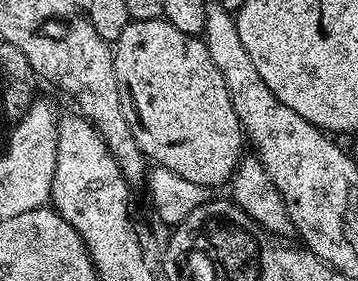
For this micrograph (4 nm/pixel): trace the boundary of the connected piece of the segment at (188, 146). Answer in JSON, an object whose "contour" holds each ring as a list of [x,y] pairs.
{"contour":[[[165,18],[132,20],[115,41],[112,58],[122,113],[145,158],[159,168],[174,171],[174,175],[182,175],[182,179],[190,179],[190,183],[227,186],[242,160],[246,138],[225,79],[214,66],[203,40],[199,36],[182,33]]]}

